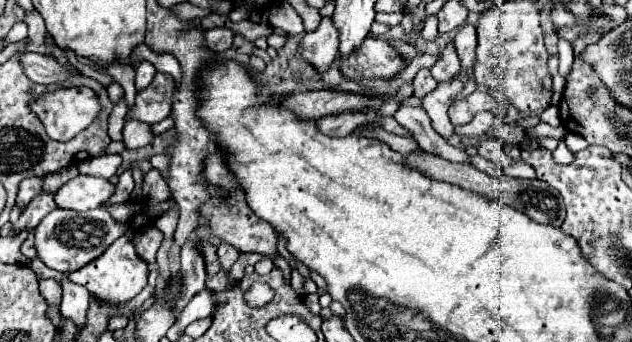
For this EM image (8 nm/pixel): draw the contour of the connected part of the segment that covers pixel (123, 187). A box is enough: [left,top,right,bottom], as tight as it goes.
[106,171,134,205]

